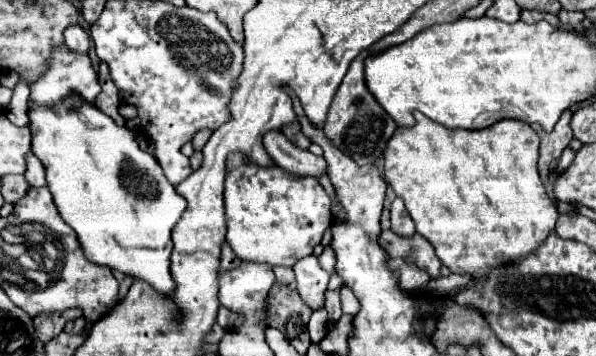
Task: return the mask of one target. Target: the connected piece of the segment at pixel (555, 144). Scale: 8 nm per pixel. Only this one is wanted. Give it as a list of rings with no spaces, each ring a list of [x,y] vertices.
[[[565,110],[557,122],[557,126],[551,132],[541,132],[537,130],[541,138],[541,158],[539,158],[539,173],[542,180],[548,181],[549,170],[551,166],[561,158],[563,150],[569,146],[573,134],[569,128],[571,122],[571,110]]]

